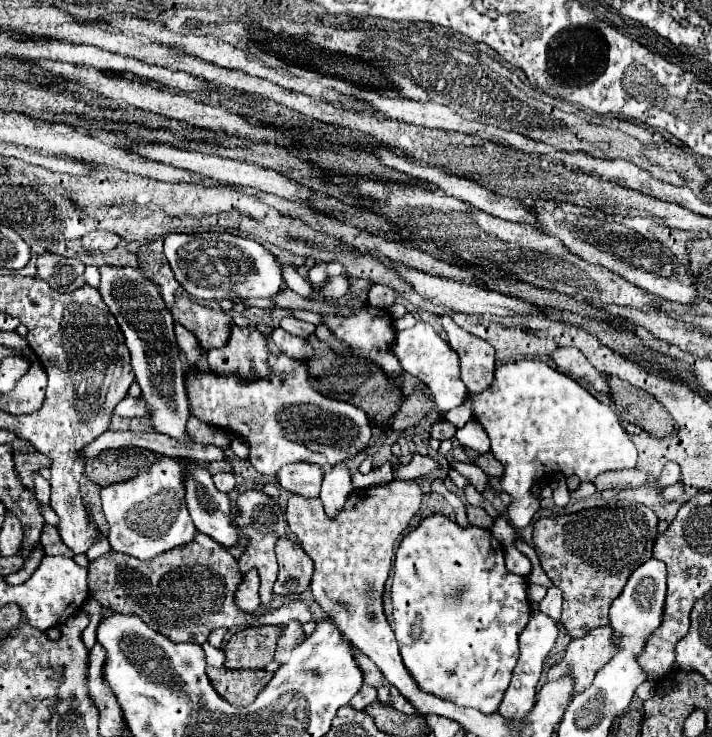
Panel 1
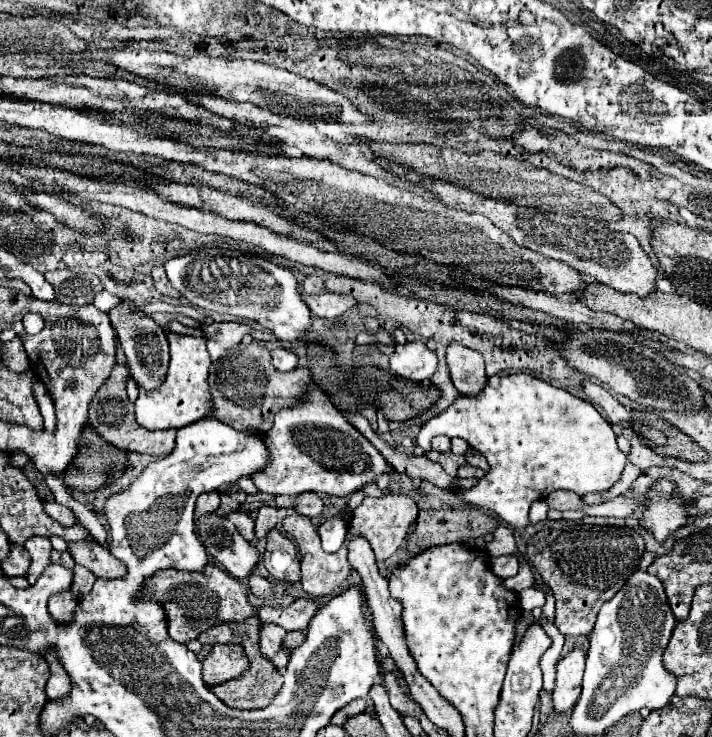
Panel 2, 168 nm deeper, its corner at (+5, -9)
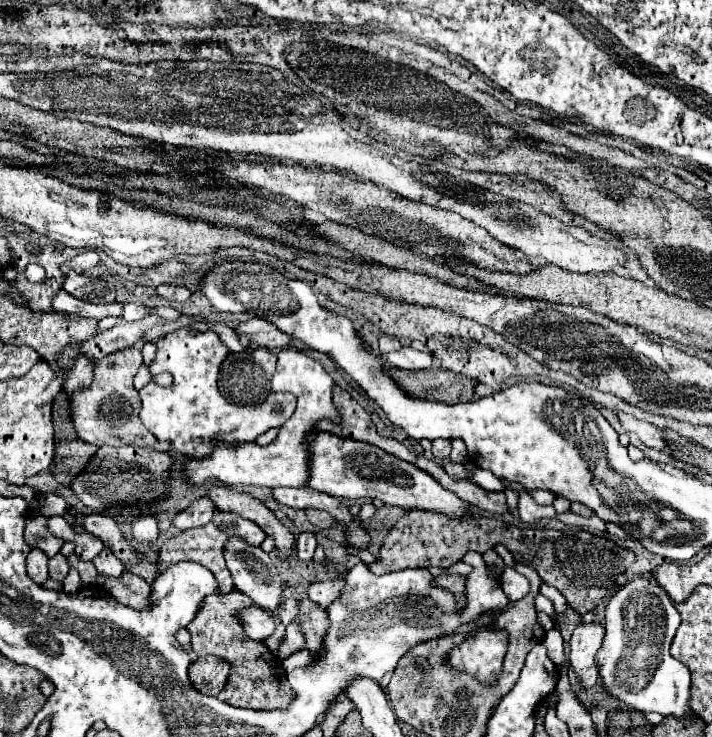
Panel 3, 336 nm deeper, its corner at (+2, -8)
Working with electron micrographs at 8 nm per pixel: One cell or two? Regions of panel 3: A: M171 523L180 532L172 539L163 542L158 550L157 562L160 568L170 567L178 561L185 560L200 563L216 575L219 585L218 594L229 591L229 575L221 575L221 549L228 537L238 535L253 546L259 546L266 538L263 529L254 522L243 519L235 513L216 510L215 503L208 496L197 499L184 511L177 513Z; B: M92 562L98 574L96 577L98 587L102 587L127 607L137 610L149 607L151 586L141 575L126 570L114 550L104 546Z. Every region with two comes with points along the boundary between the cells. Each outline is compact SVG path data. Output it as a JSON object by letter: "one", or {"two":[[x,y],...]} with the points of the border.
{"A":{"two":[[216,510],[208,523],[180,532]]},"B":{"two":[[125,570],[117,576],[98,574]]}}

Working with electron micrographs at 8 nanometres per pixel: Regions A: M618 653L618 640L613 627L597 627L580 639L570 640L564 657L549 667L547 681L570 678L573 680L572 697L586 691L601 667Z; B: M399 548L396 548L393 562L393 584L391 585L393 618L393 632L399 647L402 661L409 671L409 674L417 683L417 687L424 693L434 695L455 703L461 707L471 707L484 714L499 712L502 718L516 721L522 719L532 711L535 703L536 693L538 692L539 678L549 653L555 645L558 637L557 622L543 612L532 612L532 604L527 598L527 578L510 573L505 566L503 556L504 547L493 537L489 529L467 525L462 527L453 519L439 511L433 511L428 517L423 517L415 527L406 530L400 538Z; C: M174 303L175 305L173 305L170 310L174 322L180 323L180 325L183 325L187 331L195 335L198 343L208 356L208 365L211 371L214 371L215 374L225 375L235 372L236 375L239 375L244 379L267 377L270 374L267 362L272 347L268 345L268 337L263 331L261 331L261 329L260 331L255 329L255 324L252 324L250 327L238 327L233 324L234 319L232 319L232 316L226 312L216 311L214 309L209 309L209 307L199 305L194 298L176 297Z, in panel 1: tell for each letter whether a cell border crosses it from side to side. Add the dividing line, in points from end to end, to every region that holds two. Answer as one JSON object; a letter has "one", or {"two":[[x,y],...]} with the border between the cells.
{"A":"one","B":{"two":[[532,612],[518,635],[518,659],[502,694],[498,711]]},"C":{"two":[[232,323],[229,326],[228,336],[224,345],[208,348],[205,351]]}}

